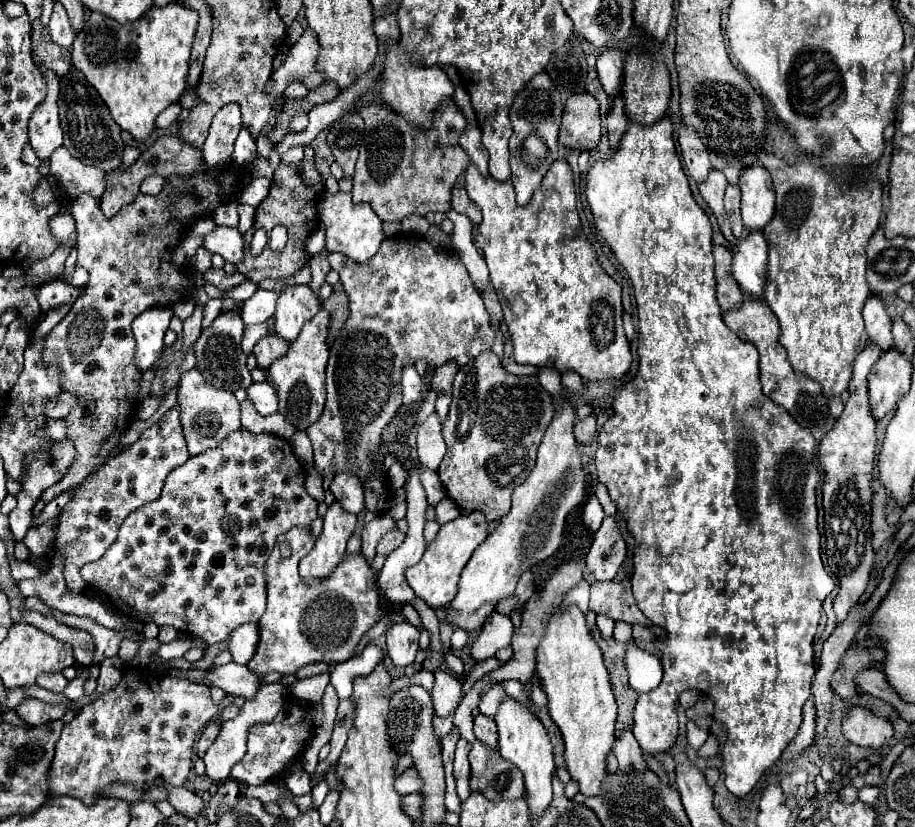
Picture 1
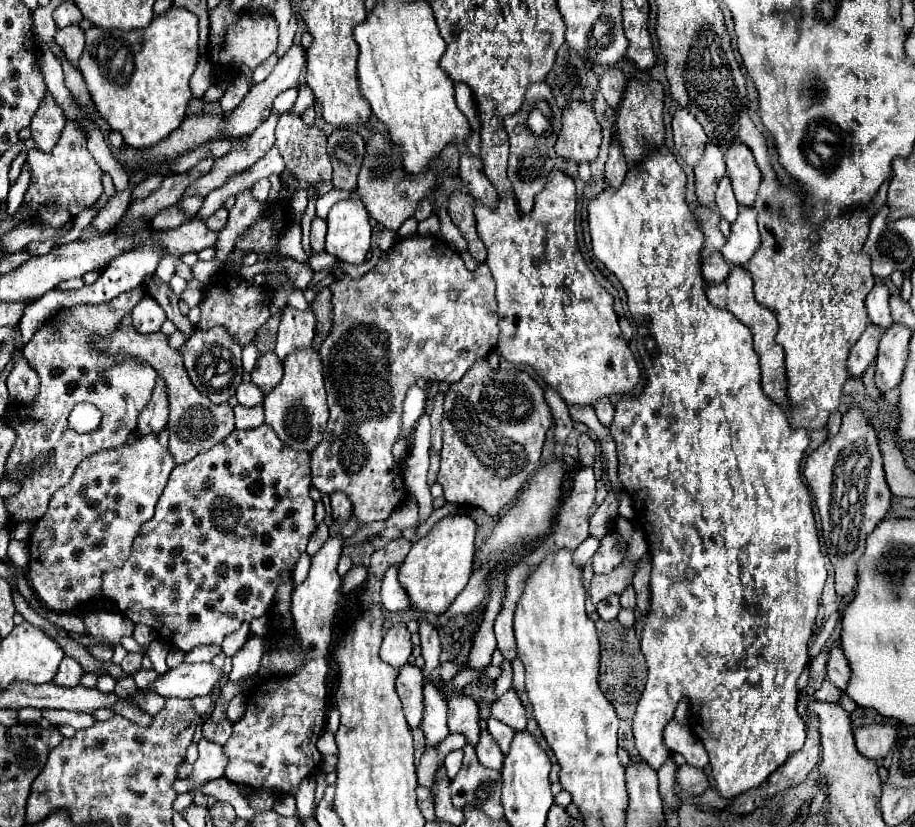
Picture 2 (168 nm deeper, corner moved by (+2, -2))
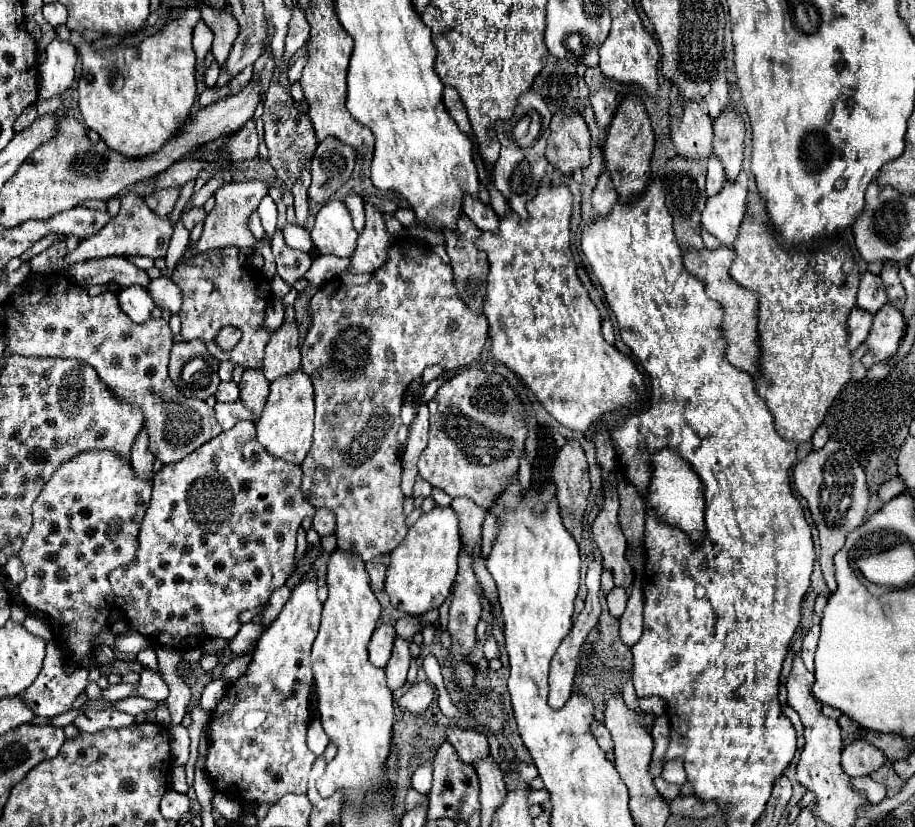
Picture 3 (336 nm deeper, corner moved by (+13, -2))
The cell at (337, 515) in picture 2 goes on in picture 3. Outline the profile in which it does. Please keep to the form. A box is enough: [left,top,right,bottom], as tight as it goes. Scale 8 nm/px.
[313,510,335,536]

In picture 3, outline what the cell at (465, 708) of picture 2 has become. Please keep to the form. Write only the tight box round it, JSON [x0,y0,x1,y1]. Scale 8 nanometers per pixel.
[445,726,489,764]

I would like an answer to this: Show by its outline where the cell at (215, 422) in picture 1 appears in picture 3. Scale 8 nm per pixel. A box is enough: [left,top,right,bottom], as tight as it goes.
[3,276,221,464]

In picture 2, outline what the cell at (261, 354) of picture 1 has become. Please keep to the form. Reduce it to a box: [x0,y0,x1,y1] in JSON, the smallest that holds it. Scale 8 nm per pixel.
[252,352,282,394]

